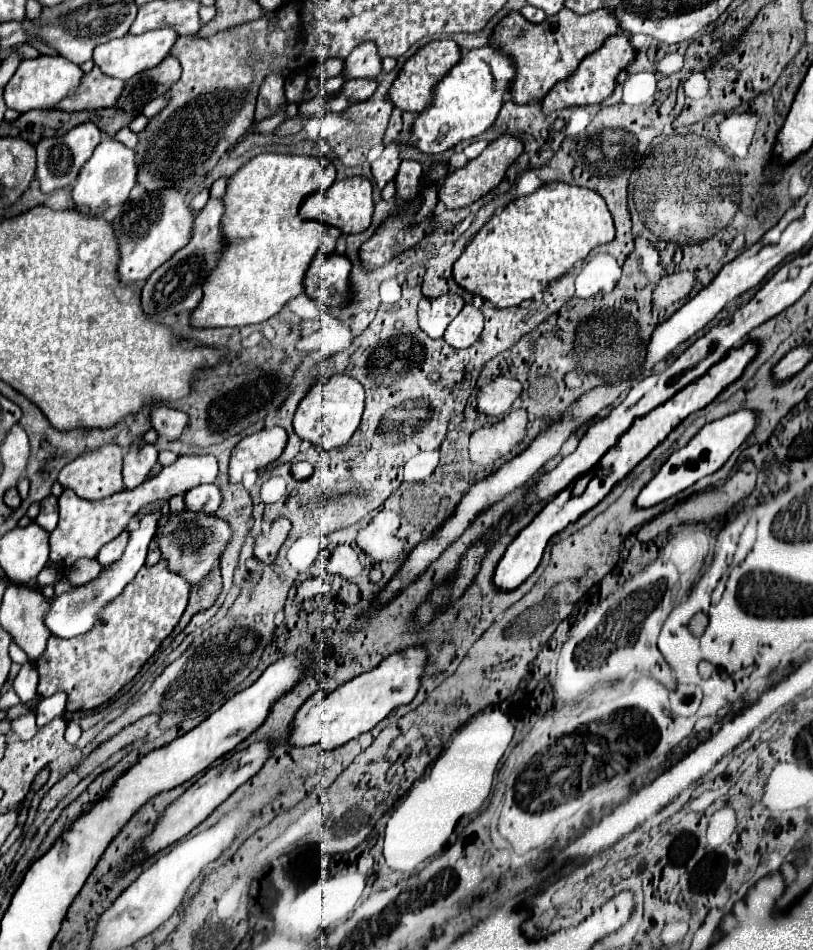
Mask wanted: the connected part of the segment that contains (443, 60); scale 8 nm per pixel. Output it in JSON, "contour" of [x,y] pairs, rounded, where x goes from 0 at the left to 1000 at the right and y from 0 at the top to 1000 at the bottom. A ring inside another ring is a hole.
{"contour":[[[539,42],[539,44],[529,44],[519,48],[507,61],[499,63],[497,72],[485,84],[480,93],[480,105],[485,105],[485,112],[490,112],[492,116],[504,116],[504,118],[526,116],[534,103],[534,91],[554,76],[556,69],[566,65],[566,61],[568,61],[566,48],[558,42]]]}

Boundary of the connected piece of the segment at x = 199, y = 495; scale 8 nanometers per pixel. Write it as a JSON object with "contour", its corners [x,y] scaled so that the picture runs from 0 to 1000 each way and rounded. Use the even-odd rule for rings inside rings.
{"contour":[[[248,509],[226,520],[226,528],[239,539],[263,541],[273,531],[273,518],[268,509]]]}

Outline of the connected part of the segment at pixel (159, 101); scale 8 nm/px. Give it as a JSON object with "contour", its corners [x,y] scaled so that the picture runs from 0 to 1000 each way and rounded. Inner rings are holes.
{"contour":[[[197,101],[197,103],[192,103],[189,107],[182,107],[175,118],[177,118],[182,124],[189,124],[189,122],[197,120],[204,112],[207,112],[207,101]]]}

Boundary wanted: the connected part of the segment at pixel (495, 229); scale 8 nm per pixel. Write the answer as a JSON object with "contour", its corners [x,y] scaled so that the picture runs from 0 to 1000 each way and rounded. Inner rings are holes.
{"contour":[[[691,192],[669,194],[657,204],[635,208],[615,225],[608,225],[608,229],[598,234],[598,238],[583,248],[583,255],[573,259],[568,272],[558,278],[558,295],[578,309],[593,312],[615,326],[640,322],[640,318],[654,316],[662,307],[672,305],[679,295],[686,295],[704,284],[704,280],[711,274],[718,274],[728,261],[753,255],[755,246],[753,225],[736,202]]]}

